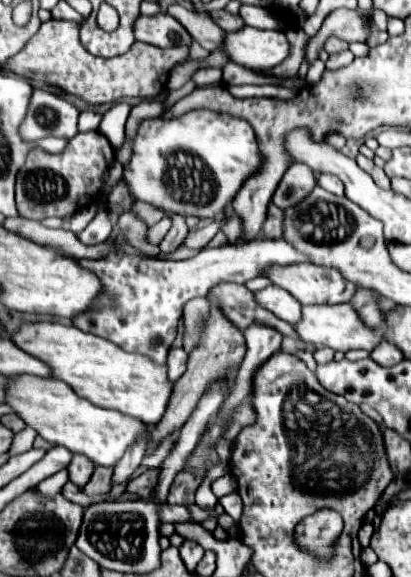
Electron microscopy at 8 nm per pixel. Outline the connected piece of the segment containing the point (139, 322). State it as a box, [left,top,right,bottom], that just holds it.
[72,239,308,363]

